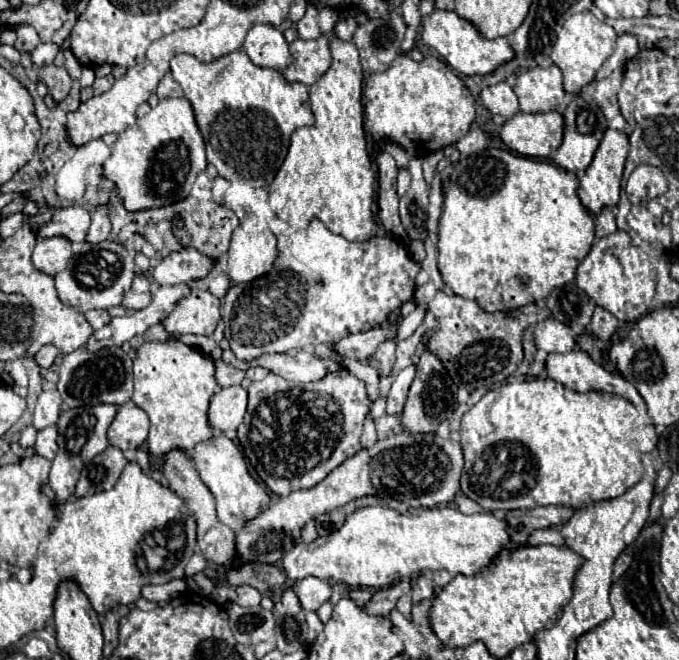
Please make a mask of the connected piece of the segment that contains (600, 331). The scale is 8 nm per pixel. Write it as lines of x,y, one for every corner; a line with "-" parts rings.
598,306
598,308
594,310
592,322
590,322
590,332
592,332
598,340
602,340
602,342
610,342
610,338
612,338
614,332
616,332
616,328
618,328
616,316
612,316
608,310
604,310
604,308

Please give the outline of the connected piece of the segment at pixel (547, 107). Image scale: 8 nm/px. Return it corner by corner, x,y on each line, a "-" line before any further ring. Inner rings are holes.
558,66
532,68
516,78
514,92
520,100
520,112
536,114
558,110
566,102
562,72

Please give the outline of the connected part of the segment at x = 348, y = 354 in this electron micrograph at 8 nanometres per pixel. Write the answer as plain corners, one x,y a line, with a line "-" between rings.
390,324
390,326
374,326
366,332
358,332
358,334
348,334
342,340
338,340
336,344
332,344
334,354
342,356
342,358
354,358
354,360
368,360
380,342
384,342
386,338
394,338
398,330
398,324

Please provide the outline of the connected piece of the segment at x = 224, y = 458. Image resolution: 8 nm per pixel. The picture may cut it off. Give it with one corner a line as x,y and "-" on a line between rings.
214,436
208,442
200,442
192,450
190,458
196,464
196,470
202,478
202,482
208,486
208,490
216,498
216,512
218,512
218,520
222,524
230,526
232,530
240,530
248,520
254,520
260,512
264,512
270,506
268,492
264,490
264,486
260,482
256,482
250,476
246,460
232,440
228,440
224,436

